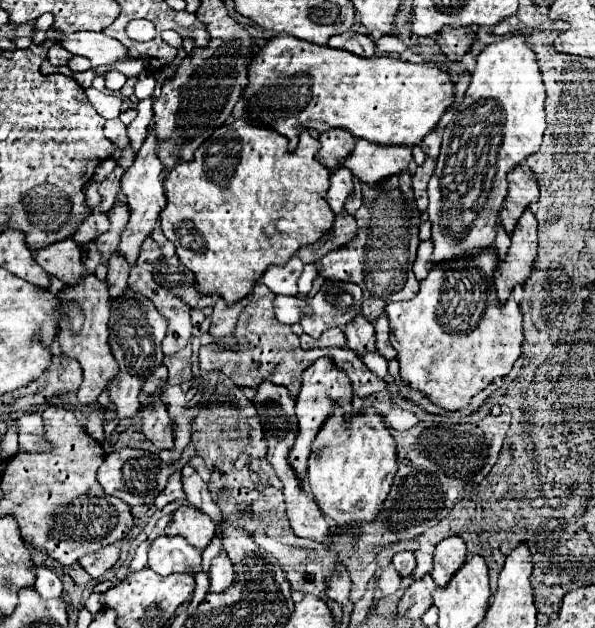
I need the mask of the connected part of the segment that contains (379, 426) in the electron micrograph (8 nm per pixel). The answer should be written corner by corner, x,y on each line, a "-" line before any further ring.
337,411
327,423
323,423
311,445
307,481
321,511
337,525
373,521
389,495
395,473
395,439
391,437
383,415
375,411
355,413
351,419
343,419

